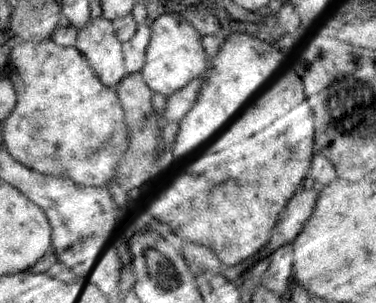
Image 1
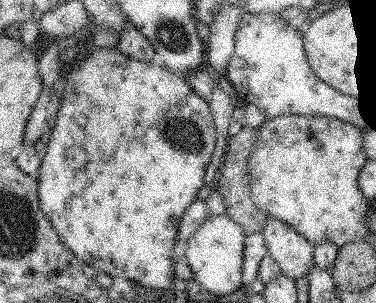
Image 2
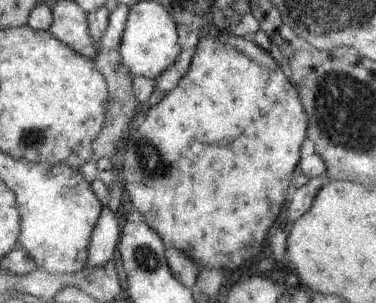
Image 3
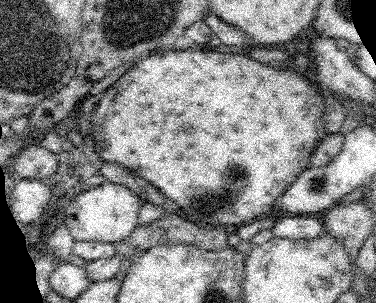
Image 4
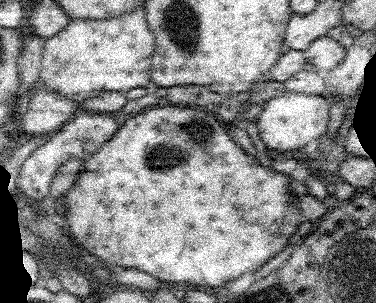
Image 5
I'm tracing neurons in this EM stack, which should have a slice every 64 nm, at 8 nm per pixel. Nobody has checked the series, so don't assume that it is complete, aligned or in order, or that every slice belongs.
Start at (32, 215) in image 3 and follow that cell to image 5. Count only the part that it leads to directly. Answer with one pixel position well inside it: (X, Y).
(88, 59)

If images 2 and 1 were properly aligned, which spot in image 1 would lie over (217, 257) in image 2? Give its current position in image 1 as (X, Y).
(175, 54)

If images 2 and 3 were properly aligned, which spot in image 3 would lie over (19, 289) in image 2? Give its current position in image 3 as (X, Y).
(348, 44)

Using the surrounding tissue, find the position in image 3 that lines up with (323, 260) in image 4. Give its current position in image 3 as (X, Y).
(69, 250)

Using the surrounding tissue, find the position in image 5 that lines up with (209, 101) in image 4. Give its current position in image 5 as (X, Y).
(187, 231)

